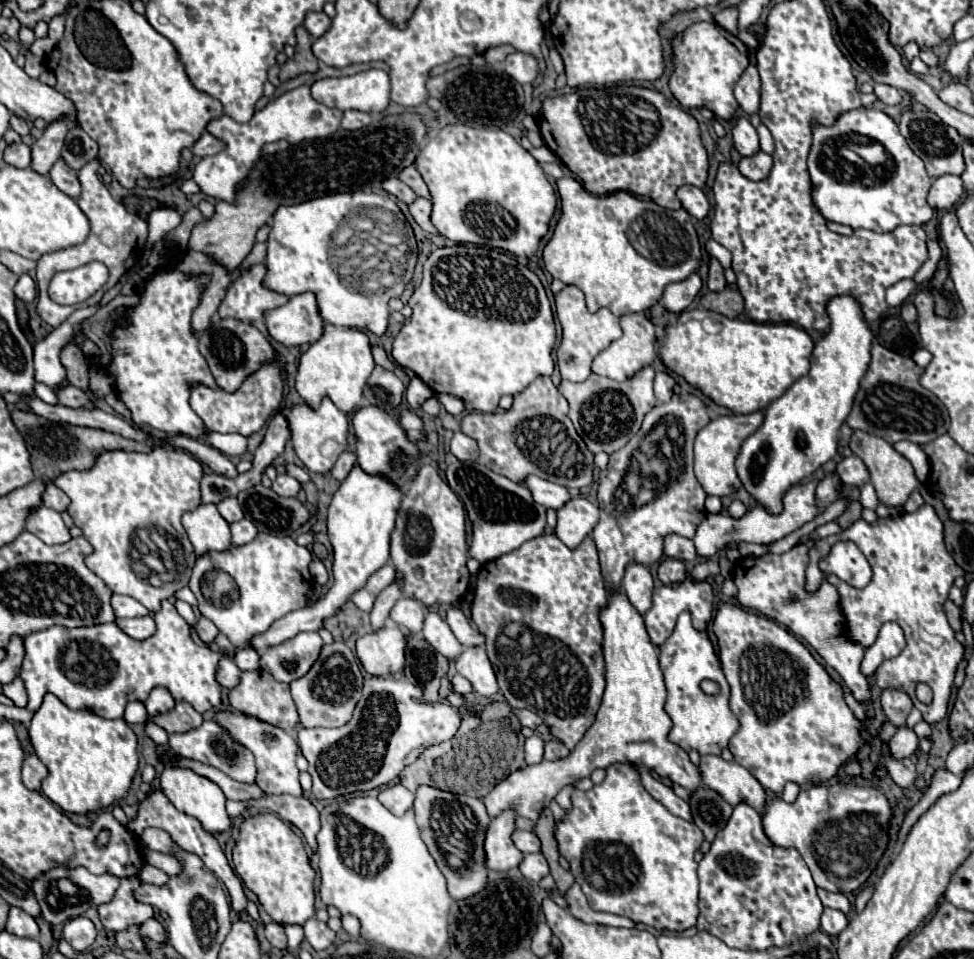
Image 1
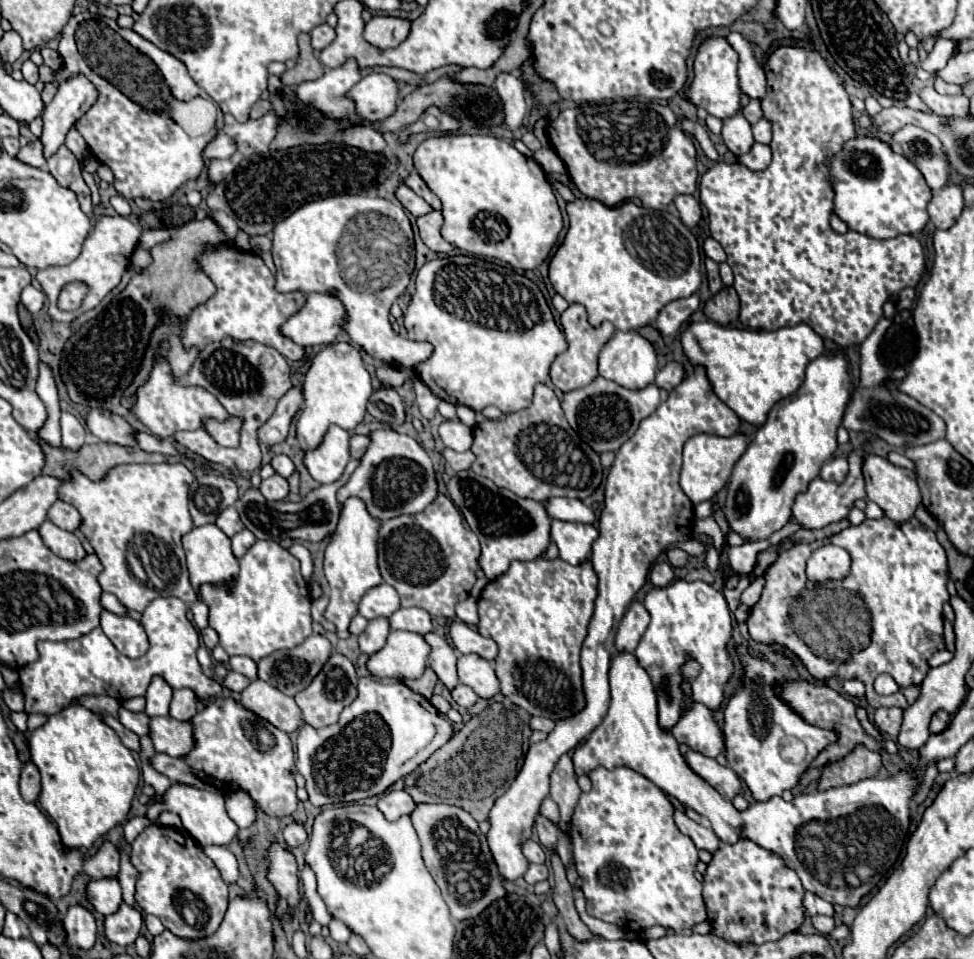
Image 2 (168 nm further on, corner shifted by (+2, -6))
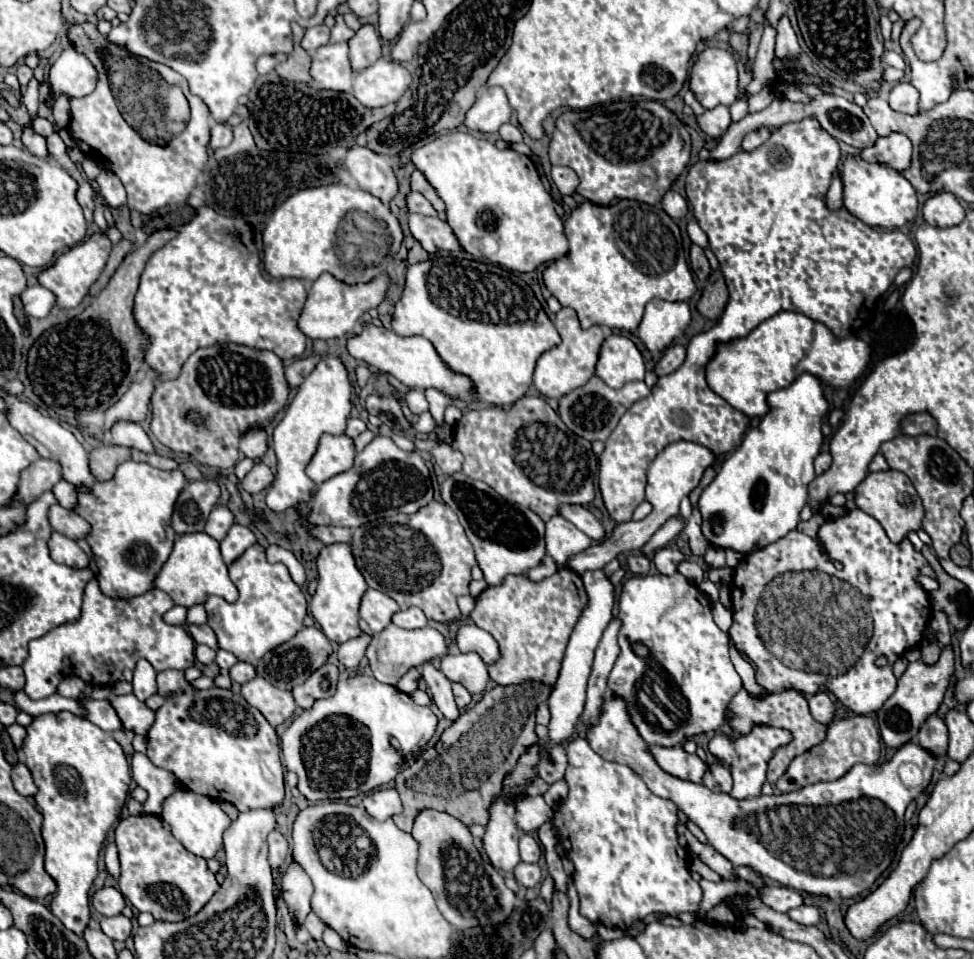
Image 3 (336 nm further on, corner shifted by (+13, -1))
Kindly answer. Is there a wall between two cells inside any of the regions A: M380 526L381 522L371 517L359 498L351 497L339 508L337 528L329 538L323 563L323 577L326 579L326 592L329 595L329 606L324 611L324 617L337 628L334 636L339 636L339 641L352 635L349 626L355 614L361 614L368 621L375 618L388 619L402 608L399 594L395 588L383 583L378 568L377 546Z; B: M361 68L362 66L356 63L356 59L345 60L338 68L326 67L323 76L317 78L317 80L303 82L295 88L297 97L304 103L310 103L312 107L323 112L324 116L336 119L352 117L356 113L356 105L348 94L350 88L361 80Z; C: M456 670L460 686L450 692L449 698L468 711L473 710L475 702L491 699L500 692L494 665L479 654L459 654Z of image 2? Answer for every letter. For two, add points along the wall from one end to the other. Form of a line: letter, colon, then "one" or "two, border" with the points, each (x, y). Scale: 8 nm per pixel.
A: two, border (382, 583), (372, 587), (362, 597), (358, 603), (358, 612)
B: one
C: two, border (460, 684), (468, 685), (480, 700)

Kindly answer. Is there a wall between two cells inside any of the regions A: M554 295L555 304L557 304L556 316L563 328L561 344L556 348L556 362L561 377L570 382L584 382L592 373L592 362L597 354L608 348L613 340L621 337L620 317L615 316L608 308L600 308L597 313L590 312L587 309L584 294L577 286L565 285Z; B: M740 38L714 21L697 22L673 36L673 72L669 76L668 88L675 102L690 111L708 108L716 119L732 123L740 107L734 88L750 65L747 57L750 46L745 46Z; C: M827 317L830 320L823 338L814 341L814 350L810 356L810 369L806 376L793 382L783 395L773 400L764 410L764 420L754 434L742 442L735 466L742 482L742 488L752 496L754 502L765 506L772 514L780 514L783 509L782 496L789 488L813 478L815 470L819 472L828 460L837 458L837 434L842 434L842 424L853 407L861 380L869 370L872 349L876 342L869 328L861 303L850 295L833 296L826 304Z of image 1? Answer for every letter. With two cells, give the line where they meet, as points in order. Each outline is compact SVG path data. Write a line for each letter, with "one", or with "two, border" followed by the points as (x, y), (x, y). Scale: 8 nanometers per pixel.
A: one
B: one
C: one

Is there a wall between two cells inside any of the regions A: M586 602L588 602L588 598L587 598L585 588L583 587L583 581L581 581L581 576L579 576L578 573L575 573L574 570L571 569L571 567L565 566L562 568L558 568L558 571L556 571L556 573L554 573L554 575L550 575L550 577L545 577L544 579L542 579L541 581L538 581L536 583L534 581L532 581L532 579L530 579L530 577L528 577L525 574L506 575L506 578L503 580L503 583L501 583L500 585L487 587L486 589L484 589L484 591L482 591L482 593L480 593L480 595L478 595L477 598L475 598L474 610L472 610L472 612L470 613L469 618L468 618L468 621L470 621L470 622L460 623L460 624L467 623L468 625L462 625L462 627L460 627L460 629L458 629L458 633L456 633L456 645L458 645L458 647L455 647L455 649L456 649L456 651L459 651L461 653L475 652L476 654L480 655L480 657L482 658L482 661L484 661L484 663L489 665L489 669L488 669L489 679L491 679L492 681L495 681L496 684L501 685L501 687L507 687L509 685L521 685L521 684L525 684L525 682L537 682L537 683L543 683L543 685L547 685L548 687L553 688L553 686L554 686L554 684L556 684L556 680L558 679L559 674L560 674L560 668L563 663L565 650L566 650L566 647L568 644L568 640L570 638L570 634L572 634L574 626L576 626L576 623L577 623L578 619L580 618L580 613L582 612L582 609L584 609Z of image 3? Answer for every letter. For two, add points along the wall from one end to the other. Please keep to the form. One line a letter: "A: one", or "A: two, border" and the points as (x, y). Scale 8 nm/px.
A: two, border (469, 622), (483, 628), (497, 643), (498, 658), (489, 665)

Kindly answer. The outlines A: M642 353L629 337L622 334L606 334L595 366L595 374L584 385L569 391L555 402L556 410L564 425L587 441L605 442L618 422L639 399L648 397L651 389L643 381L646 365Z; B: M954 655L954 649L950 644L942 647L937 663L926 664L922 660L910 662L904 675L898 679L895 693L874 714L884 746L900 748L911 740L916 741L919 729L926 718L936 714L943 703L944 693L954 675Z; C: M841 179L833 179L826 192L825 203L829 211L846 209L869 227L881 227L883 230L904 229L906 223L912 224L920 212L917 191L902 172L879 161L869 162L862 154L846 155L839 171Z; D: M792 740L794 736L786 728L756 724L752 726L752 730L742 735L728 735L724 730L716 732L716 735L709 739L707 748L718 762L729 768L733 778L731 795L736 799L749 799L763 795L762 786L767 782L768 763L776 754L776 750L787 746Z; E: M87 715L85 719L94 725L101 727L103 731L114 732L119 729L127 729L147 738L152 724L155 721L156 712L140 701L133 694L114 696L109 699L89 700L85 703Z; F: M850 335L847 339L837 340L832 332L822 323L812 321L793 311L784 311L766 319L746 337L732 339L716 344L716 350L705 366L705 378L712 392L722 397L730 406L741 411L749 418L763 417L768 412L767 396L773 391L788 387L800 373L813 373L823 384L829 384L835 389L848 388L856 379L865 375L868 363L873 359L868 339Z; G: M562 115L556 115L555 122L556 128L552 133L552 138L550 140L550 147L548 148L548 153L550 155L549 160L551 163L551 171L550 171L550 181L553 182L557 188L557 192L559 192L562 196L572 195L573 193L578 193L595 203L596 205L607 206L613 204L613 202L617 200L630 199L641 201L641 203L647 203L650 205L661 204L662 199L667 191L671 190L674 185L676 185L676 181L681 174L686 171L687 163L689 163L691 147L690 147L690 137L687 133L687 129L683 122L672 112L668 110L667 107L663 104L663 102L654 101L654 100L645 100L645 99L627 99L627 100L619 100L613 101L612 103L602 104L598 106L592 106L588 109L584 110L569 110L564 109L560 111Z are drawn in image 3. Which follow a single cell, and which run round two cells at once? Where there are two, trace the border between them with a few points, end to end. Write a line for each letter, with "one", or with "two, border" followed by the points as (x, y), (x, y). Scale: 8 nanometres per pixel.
A: two, border (594, 374), (614, 388), (622, 386), (631, 380), (642, 381)
B: one
C: two, border (841, 179), (842, 193), (843, 207)
D: one
E: two, border (109, 699), (116, 713), (123, 726)
F: one
G: two, border (551, 165), (569, 166), (573, 170), (578, 180), (575, 191)

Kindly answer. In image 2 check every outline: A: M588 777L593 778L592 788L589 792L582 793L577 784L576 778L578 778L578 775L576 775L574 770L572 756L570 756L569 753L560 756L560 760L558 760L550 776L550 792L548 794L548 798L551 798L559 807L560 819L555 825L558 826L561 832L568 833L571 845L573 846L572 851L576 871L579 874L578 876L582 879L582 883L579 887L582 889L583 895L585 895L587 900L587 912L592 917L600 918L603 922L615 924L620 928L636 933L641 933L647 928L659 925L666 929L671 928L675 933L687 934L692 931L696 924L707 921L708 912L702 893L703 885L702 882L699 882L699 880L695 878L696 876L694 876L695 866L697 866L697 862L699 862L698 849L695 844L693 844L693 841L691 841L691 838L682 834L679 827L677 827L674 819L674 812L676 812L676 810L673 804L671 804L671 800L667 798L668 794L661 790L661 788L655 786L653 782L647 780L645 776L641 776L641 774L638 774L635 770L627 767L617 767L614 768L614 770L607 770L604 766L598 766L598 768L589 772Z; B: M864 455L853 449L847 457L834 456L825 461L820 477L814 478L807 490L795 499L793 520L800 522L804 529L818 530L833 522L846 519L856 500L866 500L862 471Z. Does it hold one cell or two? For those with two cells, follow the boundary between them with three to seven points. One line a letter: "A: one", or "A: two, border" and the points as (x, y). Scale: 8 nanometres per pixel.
A: two, border (581, 792), (573, 808), (567, 828), (568, 832)
B: two, border (846, 457), (848, 471), (845, 478), (840, 482), (819, 477)

